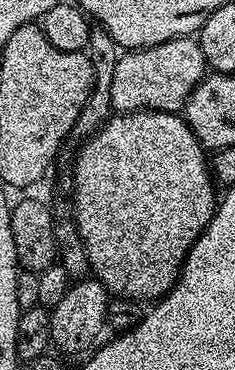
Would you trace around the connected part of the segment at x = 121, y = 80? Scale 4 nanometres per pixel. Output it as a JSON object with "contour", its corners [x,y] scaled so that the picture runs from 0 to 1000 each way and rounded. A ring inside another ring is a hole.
{"contour":[[[830,97],[745,100],[647,122],[630,132],[570,132],[498,151],[485,181],[485,224],[468,224],[468,268],[498,308],[591,305],[740,305],[779,297],[800,278],[800,259],[851,232],[877,205],[877,178],[860,127]]]}

